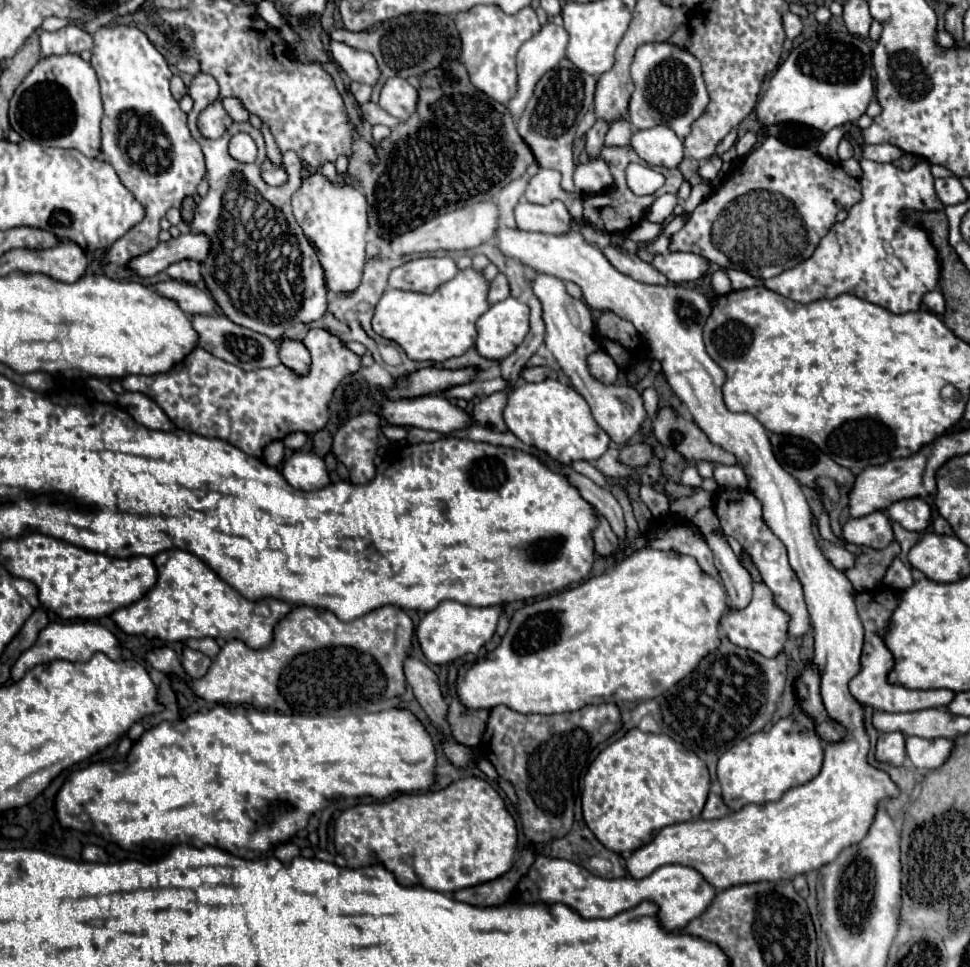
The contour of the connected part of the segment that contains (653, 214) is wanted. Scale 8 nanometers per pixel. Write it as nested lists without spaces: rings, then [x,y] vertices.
[[[663,194],[663,196],[659,196],[659,198],[651,204],[651,208],[647,210],[645,220],[655,222],[655,224],[663,224],[667,218],[671,218],[673,208],[675,208],[677,202],[679,202],[679,200],[677,200],[677,196],[673,196],[673,194]]]

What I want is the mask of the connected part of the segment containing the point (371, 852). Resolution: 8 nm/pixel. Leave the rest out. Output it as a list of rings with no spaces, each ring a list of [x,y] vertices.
[[[465,776],[447,788],[425,794],[401,794],[389,802],[359,804],[345,810],[335,822],[335,848],[347,860],[347,868],[383,864],[401,886],[423,886],[451,894],[503,876],[513,866],[517,850],[517,824],[505,808],[499,792],[477,776]]]

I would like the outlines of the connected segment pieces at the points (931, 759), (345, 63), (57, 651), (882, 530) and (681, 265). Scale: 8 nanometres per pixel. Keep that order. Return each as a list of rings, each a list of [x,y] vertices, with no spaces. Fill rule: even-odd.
[[[917,736],[905,738],[905,750],[915,768],[939,768],[951,754],[953,742],[947,738],[925,740]]]
[[[331,42],[329,44],[331,56],[333,60],[343,68],[343,72],[355,80],[355,82],[363,82],[369,86],[375,86],[379,80],[379,66],[373,58],[373,54],[355,50],[343,42]]]
[[[53,622],[45,630],[41,630],[39,642],[31,650],[27,650],[27,652],[23,652],[19,656],[19,660],[15,662],[15,666],[11,670],[11,678],[13,680],[23,678],[23,674],[29,668],[33,668],[35,664],[41,664],[41,662],[51,662],[51,660],[87,662],[95,652],[103,652],[111,660],[121,660],[121,650],[119,650],[117,638],[107,628],[103,628],[101,624],[93,624],[93,622],[69,622],[69,624],[61,624],[61,622]]]
[[[873,512],[843,526],[843,538],[855,546],[887,548],[893,542],[891,522],[883,512]]]
[[[667,252],[667,254],[655,254],[651,260],[651,266],[655,266],[661,274],[665,274],[671,282],[695,282],[705,276],[709,262],[691,252]]]

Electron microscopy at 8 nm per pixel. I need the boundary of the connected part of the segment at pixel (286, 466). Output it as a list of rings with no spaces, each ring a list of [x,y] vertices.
[[[295,452],[283,462],[281,474],[297,490],[319,490],[329,484],[325,462],[313,452]]]

